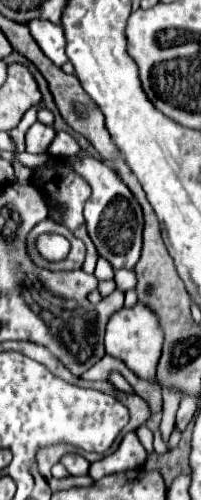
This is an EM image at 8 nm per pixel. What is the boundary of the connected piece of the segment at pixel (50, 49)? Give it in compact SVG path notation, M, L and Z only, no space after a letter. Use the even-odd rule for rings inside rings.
M31 20L29 22L29 32L33 36L33 40L37 42L37 46L41 46L43 54L55 64L61 66L67 62L67 54L65 54L65 34L63 28L49 22L49 20Z

